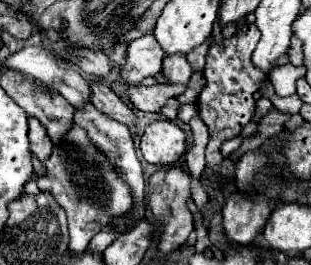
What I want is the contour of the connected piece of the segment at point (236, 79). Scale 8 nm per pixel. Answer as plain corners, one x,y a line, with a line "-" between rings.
250,24
250,26
244,26
238,32
238,36
226,38
220,46
222,50
214,50
214,46
208,48
206,68
204,68
206,88
198,96
200,118
204,120
204,124
210,130
210,142
206,146
206,164
208,166
222,164
222,160
224,160
224,156
220,152
222,142
238,136
242,132
242,128
254,116
254,106
256,106
254,92
258,92
260,82
264,80
264,74
258,68
254,68
254,64
250,60
258,40
260,40
260,34
256,30
256,26

